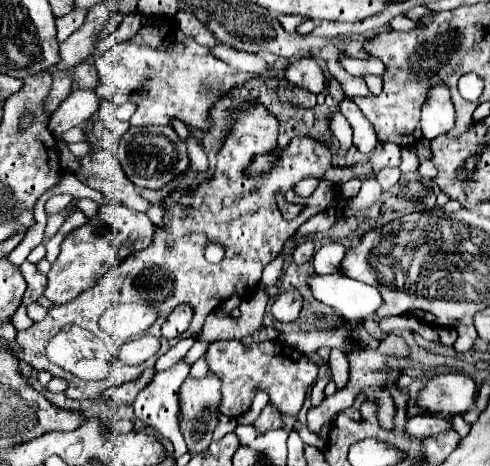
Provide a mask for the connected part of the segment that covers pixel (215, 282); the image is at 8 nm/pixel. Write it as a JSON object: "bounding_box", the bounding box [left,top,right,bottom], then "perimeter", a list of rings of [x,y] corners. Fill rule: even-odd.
{"bounding_box":[16,104,334,400],"perimeter":[[[254,104],[250,110],[234,110],[234,128],[230,136],[226,138],[220,154],[218,154],[218,168],[214,174],[214,180],[208,184],[200,184],[198,188],[190,188],[188,192],[184,188],[178,188],[172,192],[164,202],[164,226],[156,228],[154,244],[148,250],[136,252],[122,260],[120,264],[112,266],[104,278],[98,280],[92,288],[84,290],[80,296],[66,304],[54,304],[48,308],[48,314],[42,322],[34,322],[28,330],[22,330],[16,334],[16,342],[20,344],[20,352],[16,354],[18,360],[24,360],[32,368],[48,370],[52,376],[66,378],[68,388],[65,391],[71,399],[85,400],[96,399],[106,388],[120,386],[122,382],[130,382],[138,378],[138,374],[148,366],[126,366],[122,362],[116,363],[112,351],[109,350],[109,335],[98,326],[100,314],[114,304],[122,302],[144,302],[158,310],[158,320],[154,326],[150,326],[145,334],[161,334],[162,322],[166,316],[180,304],[190,304],[194,310],[190,328],[182,334],[190,336],[194,332],[200,332],[204,326],[204,318],[210,314],[210,310],[218,308],[222,302],[226,302],[234,292],[240,296],[246,296],[250,290],[256,288],[260,282],[262,270],[268,262],[272,262],[284,248],[286,240],[296,234],[296,230],[312,216],[316,216],[320,210],[324,210],[332,196],[334,186],[330,182],[320,182],[318,190],[310,198],[298,198],[292,192],[292,186],[308,176],[322,178],[328,168],[332,168],[332,152],[312,140],[312,138],[296,138],[296,144],[288,144],[281,151],[281,156],[270,172],[251,176],[246,172],[248,164],[258,154],[268,154],[278,148],[276,136],[278,136],[278,120],[260,104]],[[276,192],[284,192],[284,200],[292,204],[302,204],[304,210],[294,220],[284,220],[282,212],[276,204]],[[172,242],[174,246],[168,248],[166,244]],[[208,242],[220,242],[226,248],[226,256],[218,264],[210,264],[204,258],[204,248]],[[64,326],[82,326],[92,330],[108,348],[110,358],[110,374],[104,380],[88,382],[84,378],[74,376],[68,370],[60,370],[60,366],[48,362],[44,358],[44,348],[54,334],[60,332]]]}

